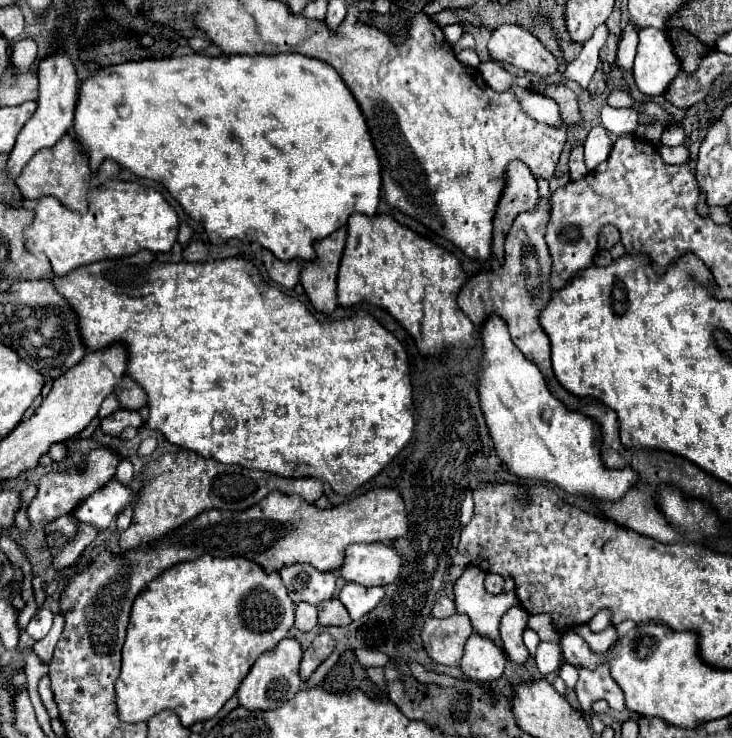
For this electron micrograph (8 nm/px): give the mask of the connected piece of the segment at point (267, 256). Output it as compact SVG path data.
M262 250L262 260L264 266L268 270L268 276L284 286L284 288L294 288L298 282L298 274L300 274L300 260L288 260L288 262L280 262L276 256L272 256L268 250Z

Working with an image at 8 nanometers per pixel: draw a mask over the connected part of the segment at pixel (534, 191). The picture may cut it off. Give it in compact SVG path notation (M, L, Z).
M512 160L506 168L504 192L498 200L494 214L494 232L492 232L492 254L502 260L504 256L504 236L510 230L512 220L518 212L532 210L538 200L538 186L528 166L520 160Z

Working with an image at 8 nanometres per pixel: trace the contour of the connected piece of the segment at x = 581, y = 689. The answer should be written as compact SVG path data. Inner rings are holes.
M608 662L598 664L594 670L582 670L574 692L580 704L592 704L596 700L606 700L612 710L624 710L624 694L610 676Z

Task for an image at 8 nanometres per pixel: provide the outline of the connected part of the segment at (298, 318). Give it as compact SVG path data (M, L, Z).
M140 250L138 254L132 254L132 256L126 256L126 258L114 258L112 262L110 260L102 260L102 262L94 262L94 264L88 264L88 266L82 266L80 270L74 270L70 272L68 276L54 276L54 284L56 284L56 290L60 290L60 294L64 298L70 300L70 304L76 308L78 312L78 318L80 318L80 334L82 334L82 340L84 344L90 348L90 350L100 350L100 348L106 348L108 344L112 342L126 342L126 348L128 348L128 374L146 390L148 394L148 406L150 406L150 418L148 418L148 426L162 432L168 442L180 446L180 448L186 448L186 450L194 450L198 452L200 456L204 458L214 458L214 460L220 460L222 464L240 464L244 468L252 468L252 470L264 470L264 472L272 472L276 476L284 476L284 478L296 478L296 476L308 476L308 478L316 478L316 480L322 480L322 482L328 482L330 488L336 492L336 494L342 494L342 496L348 496L352 494L356 488L360 488L362 484L366 484L368 480L372 480L378 472L382 472L402 450L404 446L410 442L412 434L414 434L414 404L412 404L412 384L410 384L410 368L408 368L408 356L406 356L406 350L404 346L386 330L382 328L366 310L358 310L354 316L350 318L340 318L340 320L328 320L328 322L320 322L316 320L310 310L296 298L292 296L286 296L282 290L278 290L276 286L270 286L262 280L262 276L258 274L258 268L248 262L248 260L242 260L242 258L228 258L228 260L216 260L216 262L180 262L180 264L172 264L172 262L158 262L156 256L148 250Z

